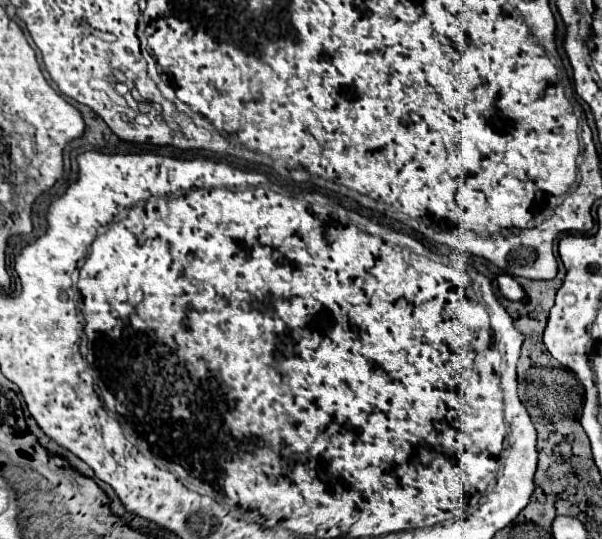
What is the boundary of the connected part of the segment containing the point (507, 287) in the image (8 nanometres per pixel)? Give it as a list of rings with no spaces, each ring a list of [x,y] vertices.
[[[500,275],[498,277],[498,289],[506,299],[512,299],[512,301],[520,301],[524,297],[522,287],[516,283],[516,279],[512,275]]]

